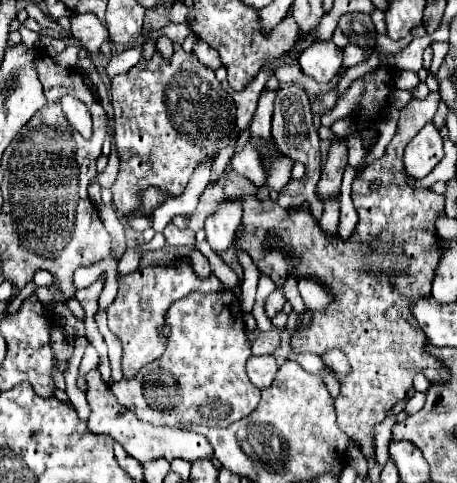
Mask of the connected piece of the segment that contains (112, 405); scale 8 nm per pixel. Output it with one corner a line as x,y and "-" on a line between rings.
92,369
86,373
86,399
90,405
90,417
88,417
88,431
94,435
110,435
114,441
118,441
128,455
138,459
140,463
148,463
152,459
166,459
168,463
172,459
184,459
184,461
202,461
202,459
212,459
214,449
210,441
188,429
168,429
168,427
154,427
150,423
142,423
136,419
134,413
130,413
126,407
122,407
116,399
114,393
110,391
110,385
102,381
100,371

